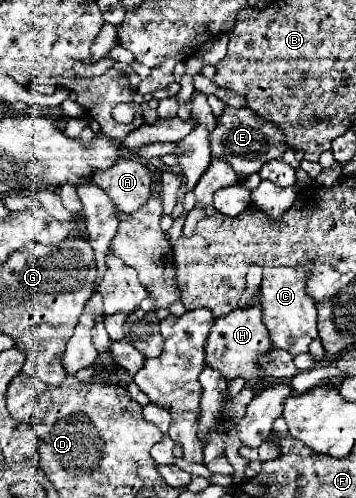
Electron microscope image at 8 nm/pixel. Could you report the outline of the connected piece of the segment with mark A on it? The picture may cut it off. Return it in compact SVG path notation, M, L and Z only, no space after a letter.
M137 157L117 159L107 171L95 171L93 181L123 213L137 211L151 197L153 177Z

